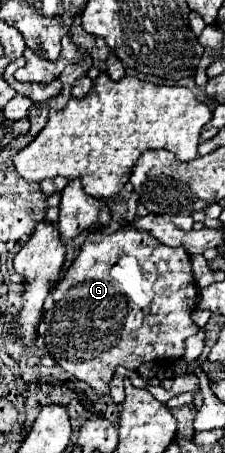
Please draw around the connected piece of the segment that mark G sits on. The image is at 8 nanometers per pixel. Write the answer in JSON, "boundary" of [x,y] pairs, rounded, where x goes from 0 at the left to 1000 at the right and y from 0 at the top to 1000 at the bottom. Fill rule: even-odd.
{"boundary":[[[538,499],[502,517],[396,512],[387,525],[378,525],[378,534],[360,539],[351,565],[324,574],[324,583],[289,600],[280,618],[227,645],[227,680],[209,680],[200,684],[200,698],[191,698],[191,715],[200,715],[191,751],[200,751],[200,764],[218,773],[218,781],[227,781],[227,790],[280,817],[298,817],[342,839],[396,848],[440,874],[484,874],[484,843],[493,843],[520,808],[556,808],[564,817],[609,817],[618,804],[636,804],[636,799],[778,799],[778,795],[804,795],[813,790],[813,781],[822,781],[822,751],[840,742],[858,742],[858,737],[884,733],[884,720],[849,706],[849,689],[867,680],[876,680],[876,627],[858,618],[840,561],[813,547],[751,547],[751,543],[716,539],[707,530],[689,530],[662,512],[618,508],[618,503],[591,503],[591,499]]]}

